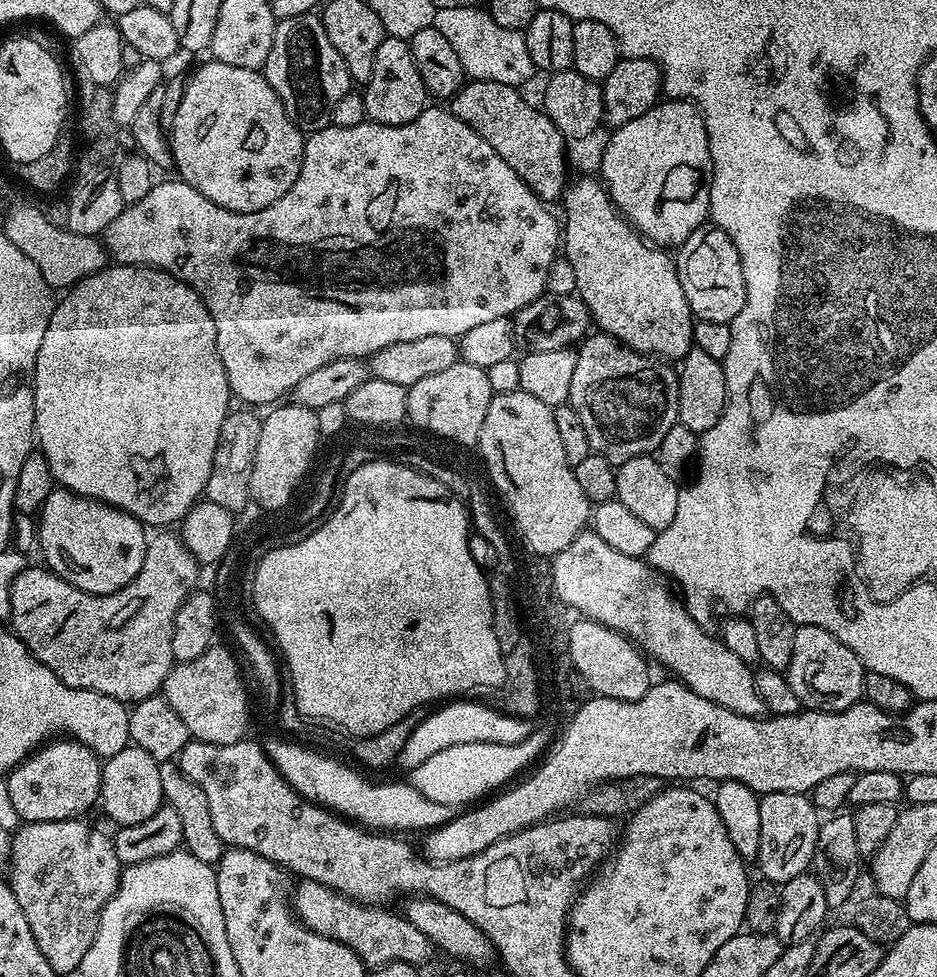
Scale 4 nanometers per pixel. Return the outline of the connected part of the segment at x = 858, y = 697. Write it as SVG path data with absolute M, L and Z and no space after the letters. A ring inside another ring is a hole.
M802 624L794 634L794 654L790 658L786 675L790 690L798 694L801 705L814 712L841 712L861 703L864 696L864 664L834 634L822 630L822 626Z

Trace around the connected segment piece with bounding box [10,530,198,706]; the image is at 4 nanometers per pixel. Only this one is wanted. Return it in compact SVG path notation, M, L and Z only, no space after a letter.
M160 530L148 540L145 561L137 576L125 588L108 596L92 596L76 589L62 577L44 566L25 567L14 578L10 590L10 627L21 640L62 682L71 688L94 690L120 701L125 706L137 704L157 695L164 687L164 680L172 672L172 631L174 618L185 598L192 595L196 584L198 565L172 530Z

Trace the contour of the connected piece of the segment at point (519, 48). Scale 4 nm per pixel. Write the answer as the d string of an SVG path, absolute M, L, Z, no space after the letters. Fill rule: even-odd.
M450 6L437 8L432 27L446 37L450 47L462 61L465 77L473 80L489 80L513 86L524 86L534 75L530 50L526 50L523 32L506 30L494 22L494 18L483 7Z

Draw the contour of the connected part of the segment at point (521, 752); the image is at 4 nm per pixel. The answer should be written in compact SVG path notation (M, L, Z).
M549 718L538 724L522 742L511 746L499 746L497 743L460 743L450 746L426 759L421 766L411 769L408 780L431 801L464 806L501 789L516 774L521 775L528 764L536 758L538 760L553 745L557 734L557 723Z

